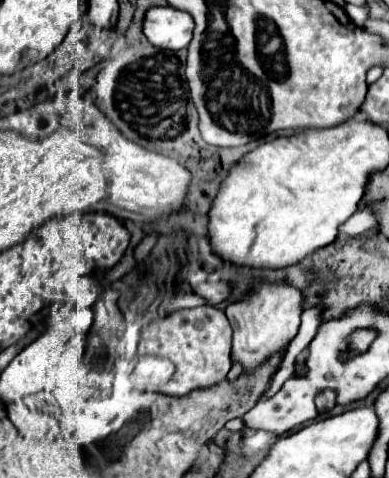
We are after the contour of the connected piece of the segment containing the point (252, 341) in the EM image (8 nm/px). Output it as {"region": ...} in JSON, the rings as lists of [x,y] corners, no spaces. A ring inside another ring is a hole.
{"region":[[[260,284],[256,292],[226,308],[226,316],[234,330],[232,360],[242,366],[242,374],[254,372],[270,356],[284,354],[288,344],[298,334],[302,314],[302,294],[288,284]]]}

